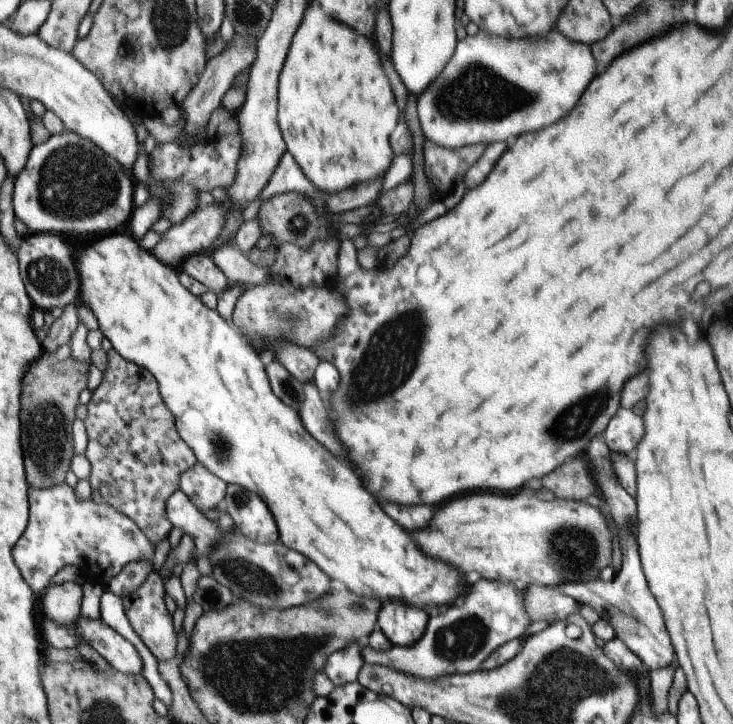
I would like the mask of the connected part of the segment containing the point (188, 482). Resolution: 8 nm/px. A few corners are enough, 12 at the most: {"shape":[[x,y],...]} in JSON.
{"shape":[[196,463],[179,489],[206,512],[222,506],[227,485]]}

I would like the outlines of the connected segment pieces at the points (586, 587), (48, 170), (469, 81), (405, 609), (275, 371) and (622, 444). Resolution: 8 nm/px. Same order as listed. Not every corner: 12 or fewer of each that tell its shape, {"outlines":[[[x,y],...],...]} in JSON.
{"outlines":[[[619,529],[615,577],[560,588],[596,610],[650,669],[674,660],[637,538]],[[72,130],[32,147],[13,211],[29,233],[108,235],[132,172]],[[480,31],[417,96],[454,150],[546,128],[594,74],[589,45]],[[384,602],[377,626],[393,646],[412,646],[430,616]],[[276,360],[265,365],[274,394],[298,411],[304,385]],[[620,407],[605,433],[612,452],[632,455],[644,436],[641,416]]]}

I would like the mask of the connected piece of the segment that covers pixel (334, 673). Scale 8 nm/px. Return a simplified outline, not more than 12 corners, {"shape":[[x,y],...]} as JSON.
{"shape":[[361,642],[333,652],[323,672],[335,686],[359,680]]}

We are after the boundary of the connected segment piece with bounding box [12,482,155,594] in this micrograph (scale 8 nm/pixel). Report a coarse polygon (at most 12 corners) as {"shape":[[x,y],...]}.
{"shape":[[64,482],[29,488],[12,554],[42,594],[79,566],[105,585],[153,542],[130,517]]}

